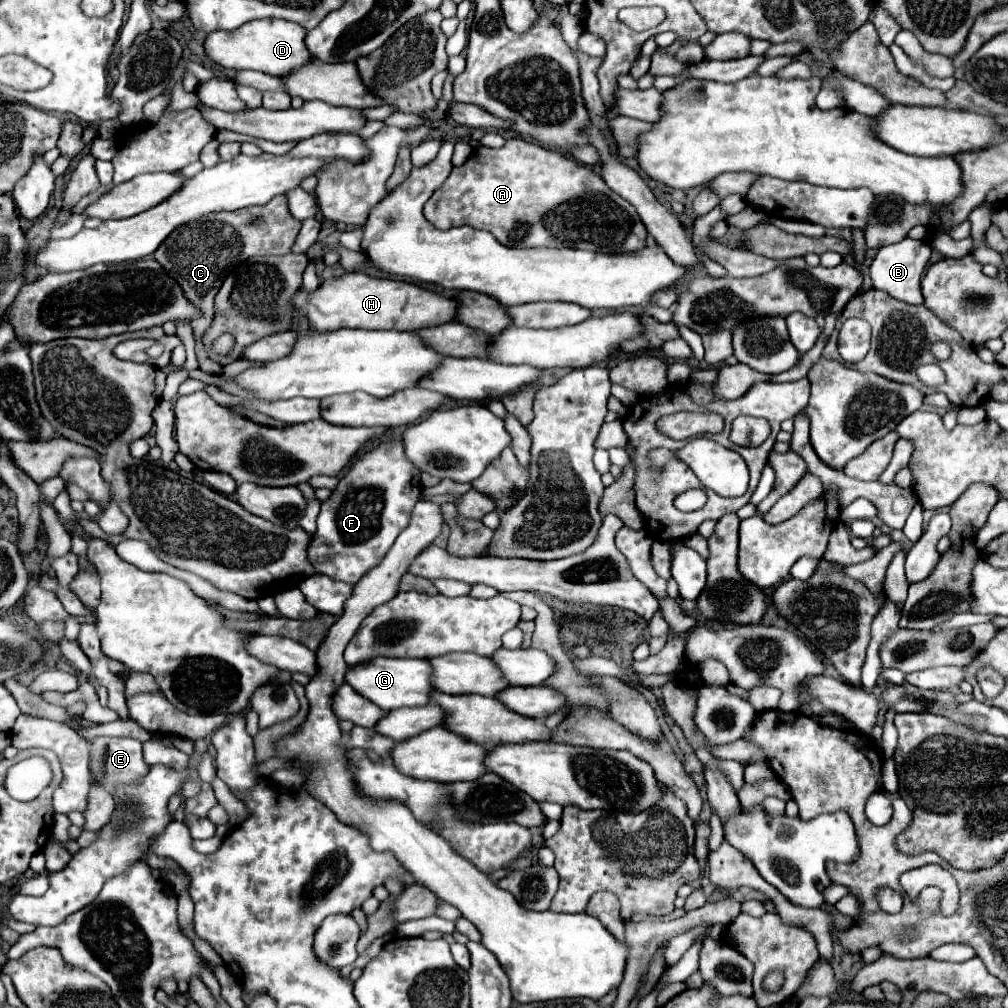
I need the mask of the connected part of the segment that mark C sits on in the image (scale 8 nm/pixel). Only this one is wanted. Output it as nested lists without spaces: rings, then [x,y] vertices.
[[[274,196],[264,206],[240,208],[234,212],[212,212],[210,216],[202,216],[192,220],[190,224],[178,226],[154,252],[154,258],[162,268],[178,282],[184,296],[200,310],[200,318],[190,320],[194,328],[196,340],[196,356],[200,362],[200,370],[206,374],[222,374],[222,366],[206,356],[202,346],[202,334],[212,322],[214,316],[214,298],[218,288],[222,286],[222,278],[232,272],[232,268],[252,256],[270,256],[270,254],[288,254],[302,222],[296,220],[288,210],[286,196]]]

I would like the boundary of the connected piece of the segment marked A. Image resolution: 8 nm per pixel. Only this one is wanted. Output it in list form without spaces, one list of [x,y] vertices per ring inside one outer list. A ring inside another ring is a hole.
[[[510,138],[504,148],[492,150],[480,146],[466,164],[456,166],[442,188],[438,188],[424,204],[424,216],[438,230],[452,226],[472,226],[488,230],[504,246],[514,248],[580,248],[592,252],[634,252],[646,246],[646,228],[630,202],[622,200],[606,182],[584,164],[574,162],[570,156],[548,150],[522,138]]]

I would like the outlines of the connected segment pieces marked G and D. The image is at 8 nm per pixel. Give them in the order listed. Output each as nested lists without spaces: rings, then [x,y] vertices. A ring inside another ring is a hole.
[[[374,658],[372,662],[348,668],[346,682],[362,696],[370,698],[382,710],[394,710],[402,706],[422,706],[430,702],[432,686],[432,664],[428,660],[414,658]]]
[[[254,20],[238,30],[218,30],[208,34],[204,48],[206,54],[220,66],[230,70],[258,70],[270,76],[288,76],[296,68],[312,60],[312,54],[306,48],[306,28],[288,20]]]

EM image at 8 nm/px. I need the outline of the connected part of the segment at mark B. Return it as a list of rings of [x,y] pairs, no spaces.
[[[904,238],[898,244],[882,248],[876,254],[876,258],[872,260],[872,264],[870,264],[870,276],[872,276],[874,288],[884,290],[890,296],[894,296],[898,300],[904,300],[908,304],[914,304],[914,306],[924,304],[922,292],[920,292],[920,278],[922,278],[924,266],[930,260],[930,254],[932,254],[932,246],[930,244],[920,242],[920,240],[910,240],[910,238]]]

